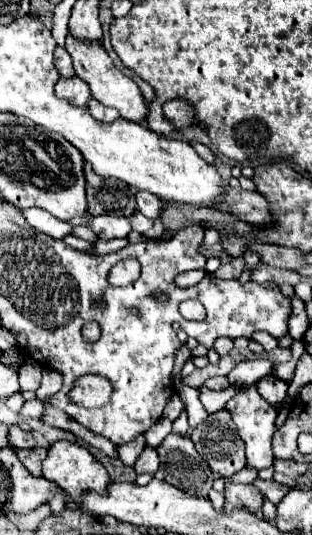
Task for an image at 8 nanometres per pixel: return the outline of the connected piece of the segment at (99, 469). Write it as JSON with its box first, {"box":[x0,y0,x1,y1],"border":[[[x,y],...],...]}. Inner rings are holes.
{"box":[43,440,111,504],"border":[[[67,440],[51,444],[49,454],[47,454],[45,462],[43,462],[43,478],[49,480],[49,482],[53,482],[53,484],[57,484],[77,504],[81,502],[81,498],[83,498],[85,492],[93,490],[97,494],[105,494],[107,486],[111,484],[111,478],[109,478],[105,466],[99,460],[95,460],[93,454],[87,448],[83,448],[77,442],[67,442]]]}

